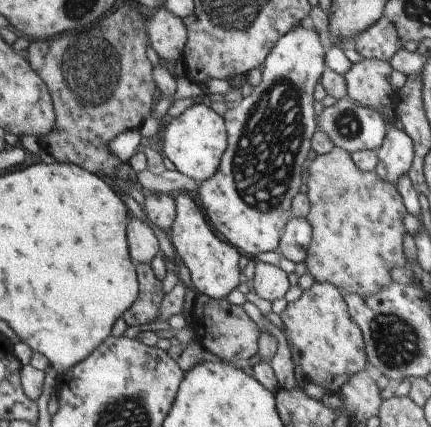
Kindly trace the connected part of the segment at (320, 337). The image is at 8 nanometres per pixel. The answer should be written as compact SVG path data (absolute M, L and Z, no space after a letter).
M314 283L312 287L302 292L298 300L290 302L280 317L293 365L302 369L302 375L309 383L324 387L327 394L338 395L344 385L355 374L362 372L366 363L369 363L363 332L350 316L349 305L346 304L344 295L333 283Z

